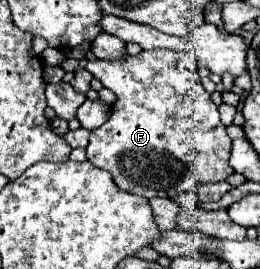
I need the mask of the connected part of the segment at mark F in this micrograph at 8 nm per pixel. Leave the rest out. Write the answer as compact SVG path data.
M166 49L142 51L134 57L122 61L88 61L66 58L60 67L68 72L79 68L88 69L104 87L116 93L116 103L112 105L110 119L92 131L88 151L88 161L100 169L112 173L116 185L128 193L142 197L168 197L174 199L180 193L192 191L198 185L212 181L226 181L234 169L230 167L232 139L226 133L226 127L220 123L218 107L212 103L210 93L202 87L198 77L198 61L190 53L172 53Z

